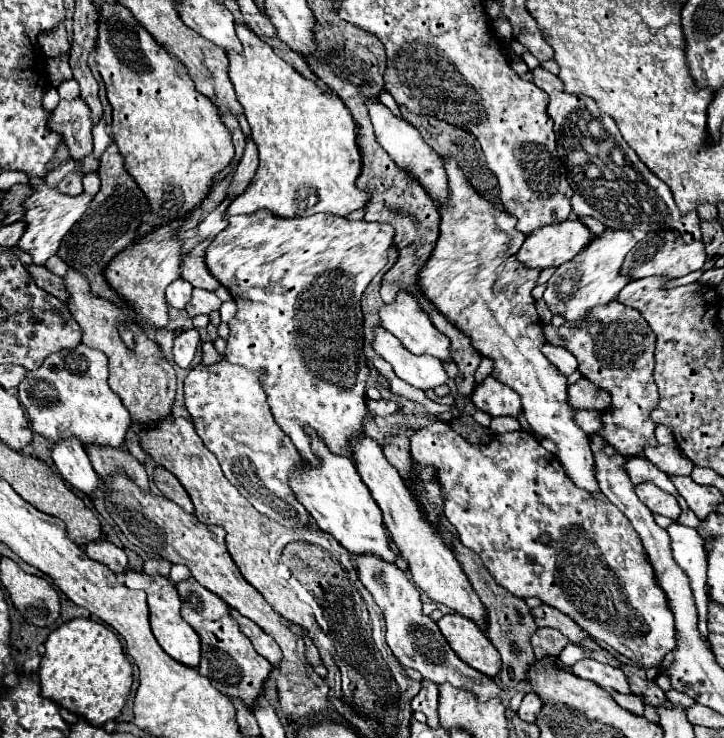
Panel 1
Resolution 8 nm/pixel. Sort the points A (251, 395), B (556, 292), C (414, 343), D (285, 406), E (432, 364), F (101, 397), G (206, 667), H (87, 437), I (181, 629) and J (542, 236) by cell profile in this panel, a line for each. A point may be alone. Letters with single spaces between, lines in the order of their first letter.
A
B
C
D
E
F H
G
I
J

